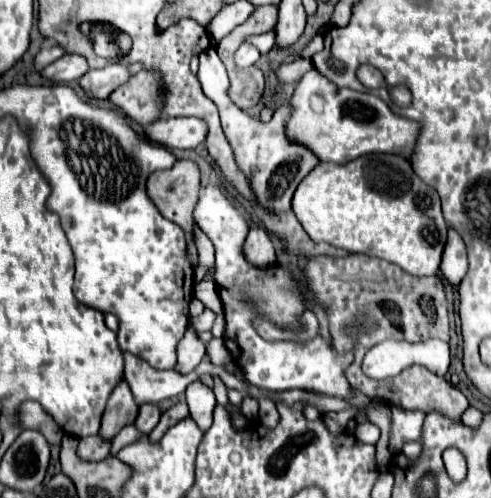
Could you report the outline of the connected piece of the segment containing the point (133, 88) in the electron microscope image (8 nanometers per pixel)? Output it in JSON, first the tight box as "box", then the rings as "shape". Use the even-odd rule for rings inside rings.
{"box":[108,70,160,128],"shape":[[[140,70],[126,84],[116,88],[108,98],[114,108],[128,116],[128,120],[146,128],[156,118],[160,118],[160,92],[158,76],[154,72]]]}

